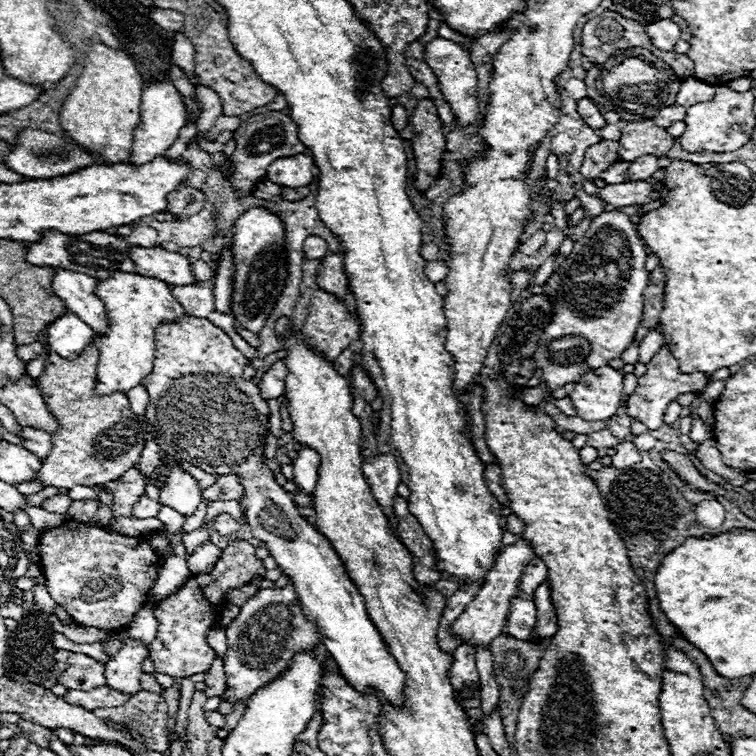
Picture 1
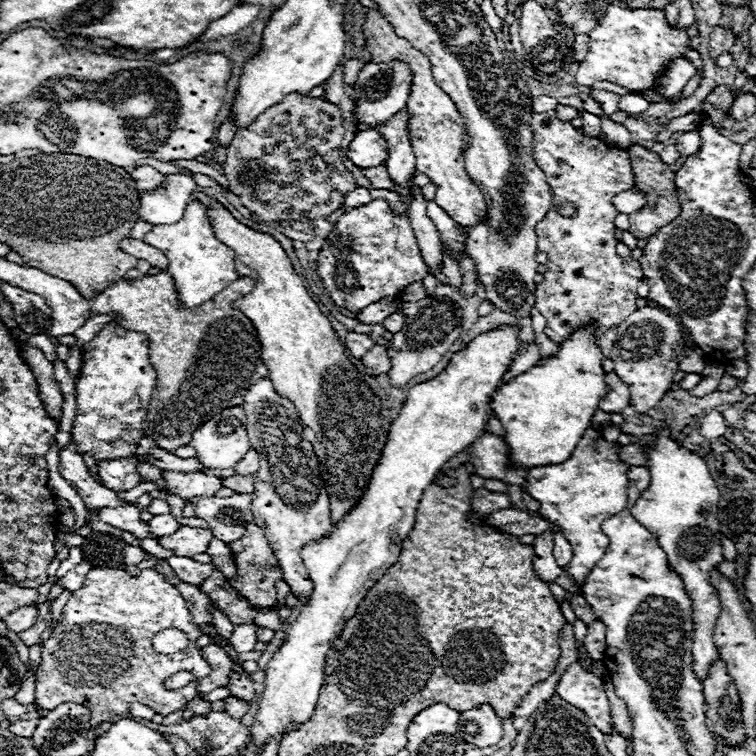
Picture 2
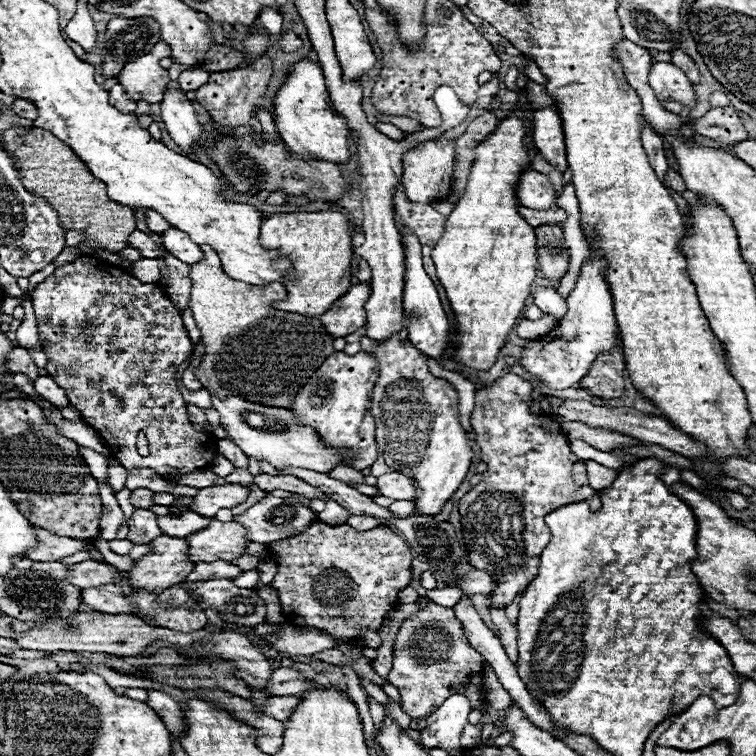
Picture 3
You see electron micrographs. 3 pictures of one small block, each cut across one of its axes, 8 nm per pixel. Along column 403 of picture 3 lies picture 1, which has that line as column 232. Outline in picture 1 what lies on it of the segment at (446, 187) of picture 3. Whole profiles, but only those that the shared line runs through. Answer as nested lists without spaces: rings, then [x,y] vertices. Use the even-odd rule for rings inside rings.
[[[272,110],[266,114],[256,114],[240,124],[240,128],[234,132],[236,150],[232,156],[234,172],[226,176],[234,188],[240,190],[240,194],[250,192],[260,180],[264,180],[268,166],[278,158],[288,158],[296,154],[308,154],[308,148],[298,140],[298,126],[292,122],[292,118],[286,112]]]

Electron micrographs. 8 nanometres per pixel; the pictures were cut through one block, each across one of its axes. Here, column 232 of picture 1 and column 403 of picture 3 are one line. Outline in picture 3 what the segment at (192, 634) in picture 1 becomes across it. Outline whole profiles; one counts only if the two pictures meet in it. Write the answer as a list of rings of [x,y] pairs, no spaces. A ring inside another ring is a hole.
[[[316,520],[302,534],[270,542],[266,548],[278,562],[278,572],[270,586],[278,590],[278,598],[288,622],[294,626],[324,630],[332,636],[338,636],[340,640],[354,640],[362,628],[378,630],[388,612],[398,606],[398,592],[412,582],[410,548],[386,526],[372,528],[372,532],[356,532],[354,528],[348,528],[348,524],[330,526]]]

